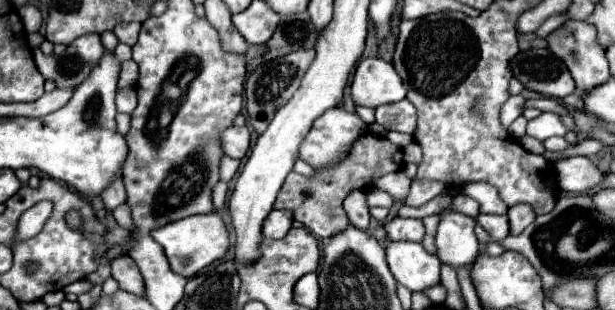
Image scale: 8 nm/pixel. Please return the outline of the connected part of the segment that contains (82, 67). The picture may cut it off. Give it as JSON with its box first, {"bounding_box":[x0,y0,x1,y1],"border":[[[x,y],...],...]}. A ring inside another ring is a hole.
{"bounding_box":[34,33,104,87],"border":[[[88,33],[68,45],[62,55],[44,55],[40,49],[34,49],[34,61],[44,79],[54,81],[56,87],[78,87],[92,67],[100,61],[104,47],[96,33]]]}

